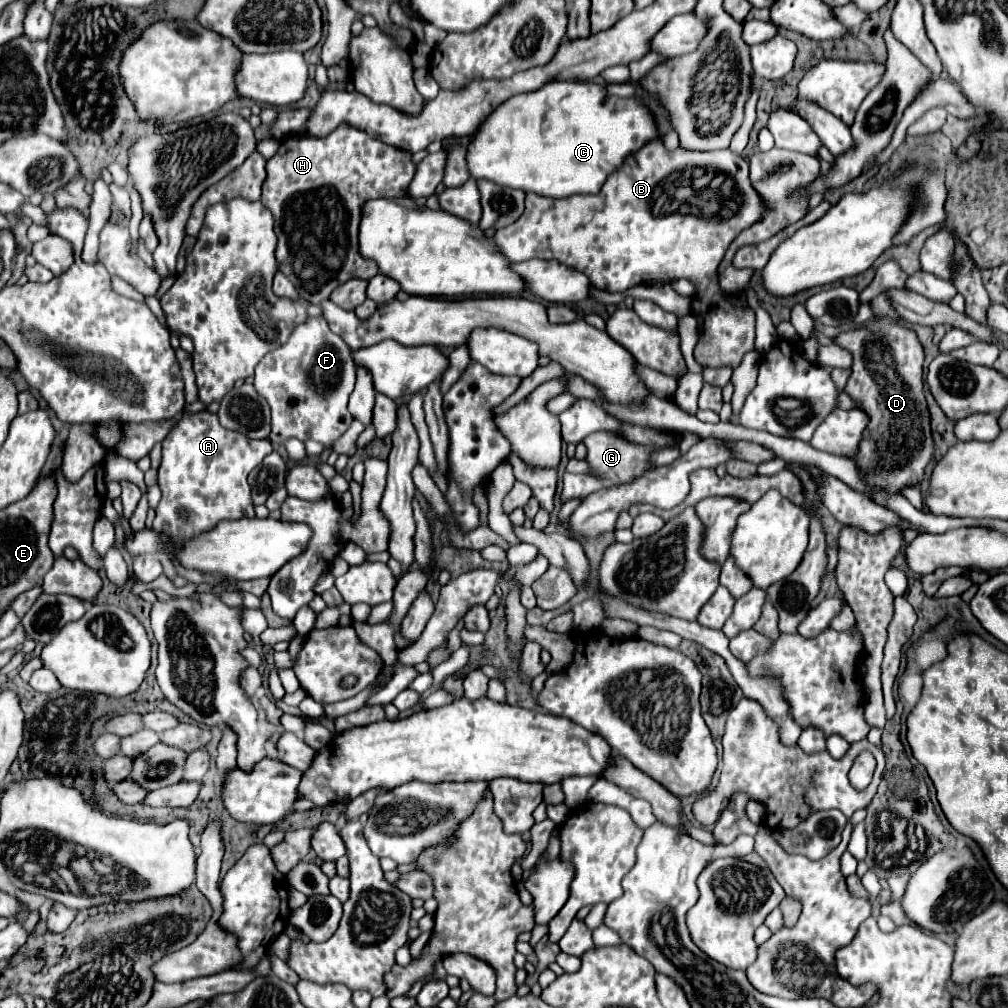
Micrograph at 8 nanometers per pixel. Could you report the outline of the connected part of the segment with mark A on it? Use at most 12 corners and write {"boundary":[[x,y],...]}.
{"boundary":[[184,411],[162,441],[154,529],[254,517],[268,439]]}

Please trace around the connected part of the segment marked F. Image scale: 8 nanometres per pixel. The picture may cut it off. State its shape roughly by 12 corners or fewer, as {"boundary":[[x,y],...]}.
{"boundary":[[322,317],[254,371],[270,441],[326,449],[354,421],[352,351]]}

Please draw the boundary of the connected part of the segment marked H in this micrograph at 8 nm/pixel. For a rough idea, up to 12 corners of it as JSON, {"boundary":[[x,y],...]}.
{"boundary":[[346,123],[266,165],[278,269],[318,305],[378,265],[366,199],[404,197],[410,153]]}

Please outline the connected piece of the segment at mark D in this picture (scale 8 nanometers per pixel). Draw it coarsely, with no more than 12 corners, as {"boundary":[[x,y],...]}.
{"boundary":[[874,319],[832,341],[870,415],[858,469],[918,485],[934,447],[916,333]]}

